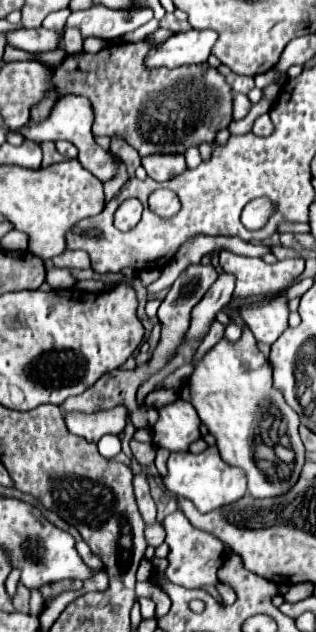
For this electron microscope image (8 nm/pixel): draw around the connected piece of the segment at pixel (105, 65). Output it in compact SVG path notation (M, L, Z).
M146 39L136 41L136 43L116 43L116 45L106 45L98 53L80 51L76 55L68 55L66 61L58 65L50 65L50 81L54 81L54 85L50 93L46 93L46 97L38 105L34 105L30 113L30 121L38 121L38 117L46 117L46 113L50 113L50 105L58 101L56 99L58 95L66 97L66 93L74 93L74 95L82 95L90 99L92 109L94 109L92 133L96 137L98 135L122 137L140 153L140 157L154 155L154 153L186 153L188 147L200 147L202 143L212 143L216 133L220 129L226 129L232 121L230 113L232 113L234 93L248 93L254 87L254 77L236 75L232 73L232 69L226 69L226 65L220 65L218 67L220 71L218 71L210 67L208 63L182 65L178 69L166 69L166 67L146 69L144 57L154 47L156 45Z

